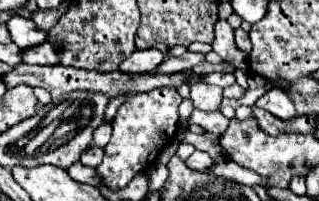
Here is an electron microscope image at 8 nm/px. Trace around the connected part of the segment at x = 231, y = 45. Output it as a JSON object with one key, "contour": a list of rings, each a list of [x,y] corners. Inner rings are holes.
{"contour":[[[217,20],[217,24],[215,24],[215,40],[213,40],[211,48],[213,48],[213,52],[217,52],[223,60],[235,62],[236,69],[248,71],[248,55],[237,50],[233,32],[235,32],[235,30],[233,30],[225,20]]]}

